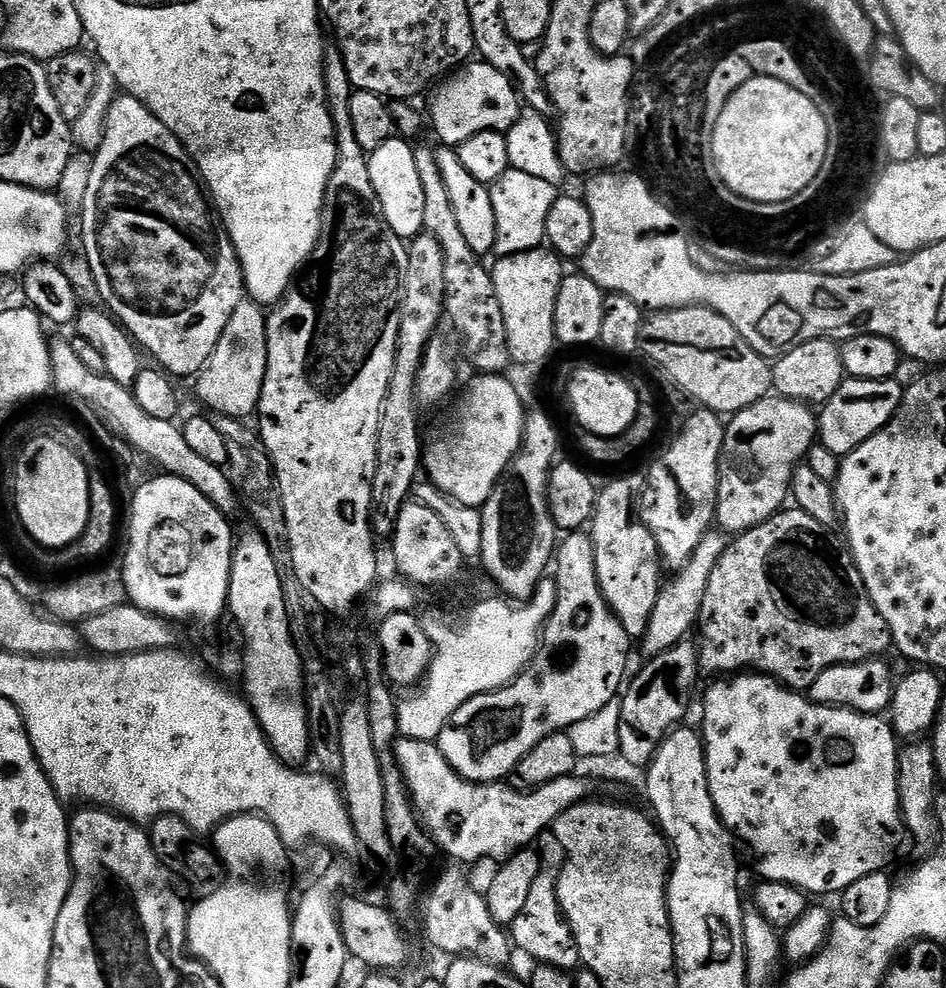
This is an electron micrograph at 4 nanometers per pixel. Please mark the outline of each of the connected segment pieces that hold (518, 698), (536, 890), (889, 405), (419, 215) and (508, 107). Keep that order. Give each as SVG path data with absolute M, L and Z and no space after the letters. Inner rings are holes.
M580 530L565 536L568 537L559 541L554 553L556 605L552 617L540 633L540 644L536 647L531 662L525 666L522 675L506 687L470 698L470 702L463 704L448 719L440 735L438 743L446 762L463 780L468 780L471 784L494 784L511 777L518 762L522 762L522 758L526 758L526 754L530 754L530 750L534 750L534 746L538 746L542 738L555 732L563 732L576 722L590 718L608 702L617 699L625 683L624 671L628 668L630 638L600 595L592 537Z
M548 866L541 867L530 886L530 898L526 898L522 914L518 914L518 918L514 918L510 926L510 940L519 951L521 948L530 959L537 960L537 965L572 970L580 964L580 955L568 922L560 911L560 903L556 897L557 883L557 873L552 873Z
M845 378L835 394L818 412L818 440L826 450L843 458L853 452L866 438L878 434L900 409L904 388L894 378L891 380L854 380Z
M393 138L382 142L378 150L367 153L370 186L376 195L380 215L399 236L401 241L411 242L425 231L426 194L422 194L422 178L418 178L416 148L407 139Z
M469 62L457 68L455 72L435 85L431 96L432 101L428 104L426 116L430 121L430 128L436 131L436 136L440 139L439 143L444 146L458 146L466 142L466 138L474 138L474 134L483 132L507 133L522 115L522 101L515 86L508 81L506 74L498 74L494 66L483 62Z

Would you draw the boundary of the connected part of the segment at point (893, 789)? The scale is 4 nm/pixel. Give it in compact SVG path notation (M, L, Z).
M732 674L727 678L716 678L712 685L708 688L708 693L704 696L704 728L702 727L702 739L704 741L704 757L706 758L706 770L708 771L708 785L710 786L710 794L712 801L716 807L716 815L723 822L724 827L737 841L740 840L756 855L756 868L761 872L765 881L774 883L788 884L790 887L798 888L805 894L813 896L824 896L827 892L839 894L846 891L851 884L858 882L858 878L866 878L866 874L874 874L875 872L887 869L889 866L888 859L896 852L896 835L902 832L902 817L900 815L900 803L898 802L898 737L892 731L891 723L887 719L881 718L876 714L865 714L863 712L853 712L851 708L831 708L828 704L814 704L807 695L801 694L799 691L791 688L785 688L778 680L772 679L770 676L763 674Z

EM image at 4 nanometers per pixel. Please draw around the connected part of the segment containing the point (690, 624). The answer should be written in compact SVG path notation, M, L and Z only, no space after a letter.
M710 530L700 542L698 548L686 562L686 566L675 569L671 573L672 581L665 583L660 589L658 598L654 602L654 610L650 614L648 629L644 632L642 643L644 643L645 657L651 658L670 650L679 640L689 635L688 631L697 627L700 619L700 607L702 598L706 594L706 586L710 582L710 574L714 566L722 558L727 550L730 540L723 531Z

